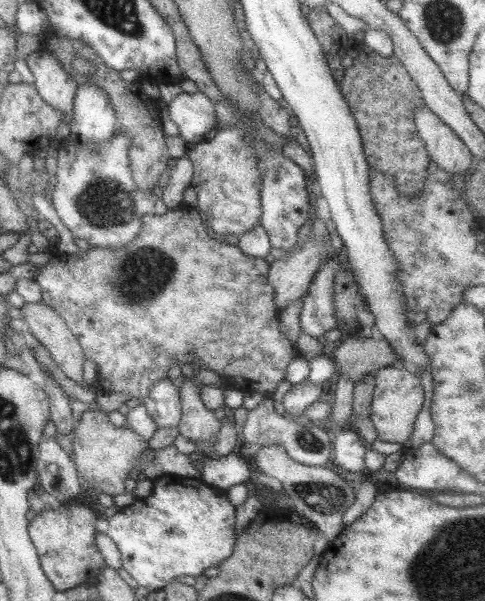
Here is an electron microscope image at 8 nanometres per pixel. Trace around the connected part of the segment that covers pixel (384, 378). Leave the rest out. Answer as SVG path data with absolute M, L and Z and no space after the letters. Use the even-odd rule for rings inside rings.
M388 365L374 372L374 391L368 419L376 429L377 439L402 445L409 440L413 421L422 407L423 396L420 379L400 365Z

